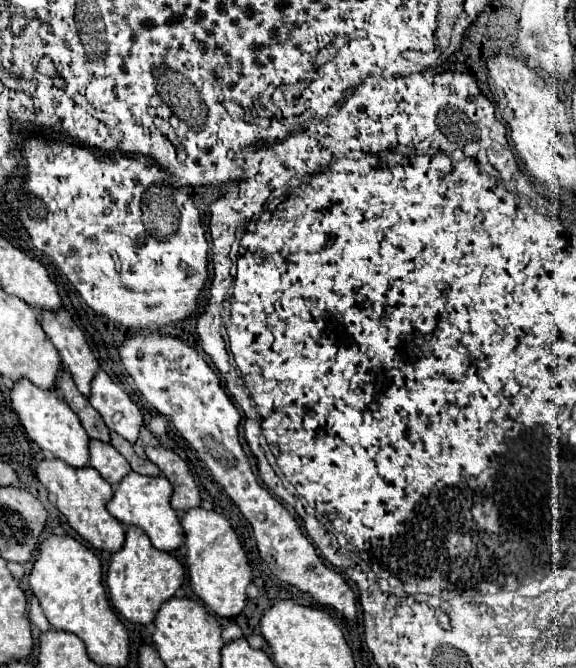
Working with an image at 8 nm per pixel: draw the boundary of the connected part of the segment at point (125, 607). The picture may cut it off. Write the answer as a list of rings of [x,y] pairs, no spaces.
[[[127,526],[125,544],[117,554],[113,554],[107,572],[109,598],[115,610],[125,620],[143,626],[151,624],[161,604],[167,602],[171,596],[175,596],[183,580],[185,580],[185,568],[177,558],[173,558],[167,552],[157,552],[157,548],[153,548],[151,540],[145,536],[145,532],[141,532],[141,528]]]

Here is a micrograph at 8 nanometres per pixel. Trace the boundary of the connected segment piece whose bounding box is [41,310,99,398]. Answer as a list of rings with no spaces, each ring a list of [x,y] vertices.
[[[59,310],[57,314],[41,312],[41,326],[53,346],[59,350],[65,370],[73,374],[79,392],[89,398],[91,380],[99,370],[99,362],[95,360],[83,332],[75,326],[67,310]]]

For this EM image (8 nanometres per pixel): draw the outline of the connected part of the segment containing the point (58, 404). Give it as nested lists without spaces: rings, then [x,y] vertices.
[[[19,380],[11,392],[11,402],[33,442],[73,468],[89,466],[89,436],[81,426],[77,414],[57,396],[57,392],[45,392],[35,384],[29,384],[29,380]]]

